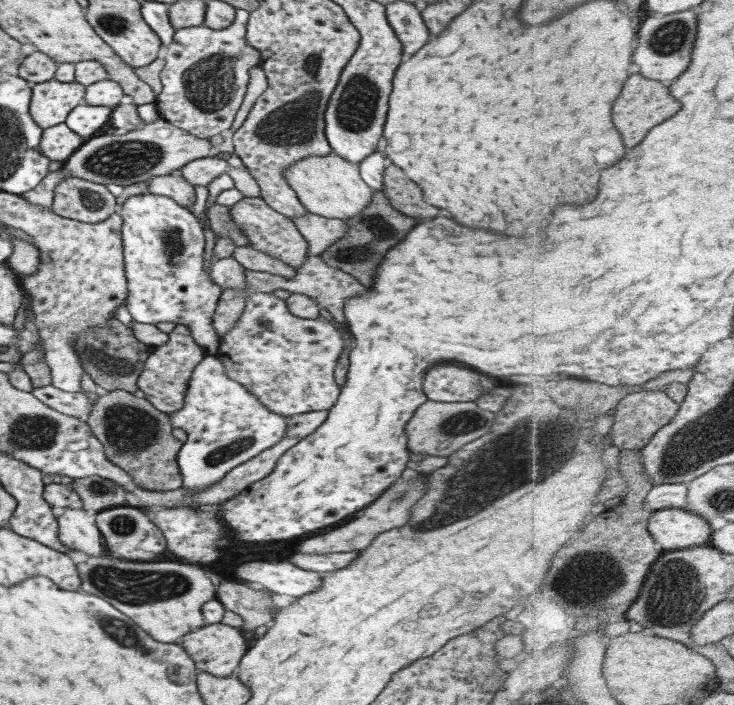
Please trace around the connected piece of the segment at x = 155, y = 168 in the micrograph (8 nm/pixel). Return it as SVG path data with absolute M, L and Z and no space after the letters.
M158 118L139 130L120 134L103 134L85 141L57 171L49 172L38 187L25 193L22 198L30 204L50 209L53 206L54 189L69 176L88 180L108 187L110 184L126 187L138 182L149 182L149 193L168 196L179 205L191 208L195 204L195 189L178 171L189 162L211 156L211 142L177 128Z

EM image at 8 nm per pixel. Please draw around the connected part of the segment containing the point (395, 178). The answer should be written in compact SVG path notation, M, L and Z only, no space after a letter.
M394 164L383 172L384 194L390 204L402 214L412 218L434 218L438 216L438 208L426 204L422 200L422 190L418 184L410 182L402 170Z

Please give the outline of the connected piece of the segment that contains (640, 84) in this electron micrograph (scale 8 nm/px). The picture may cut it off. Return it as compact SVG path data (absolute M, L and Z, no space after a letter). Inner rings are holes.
M636 74L634 78L630 78L630 86L626 86L626 94L622 94L622 98L618 100L618 106L614 110L614 120L618 122L618 128L622 130L628 146L638 146L646 138L640 134L648 134L648 130L670 120L672 116L676 116L682 110L682 102L678 102L678 97L672 96L670 90L672 88L666 86L664 82L648 80L642 74Z

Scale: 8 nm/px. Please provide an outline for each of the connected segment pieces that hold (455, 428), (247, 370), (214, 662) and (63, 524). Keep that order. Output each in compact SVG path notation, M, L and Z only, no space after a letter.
M427 400L416 409L413 417L406 423L405 433L408 450L423 455L422 459L411 459L406 467L419 473L429 475L434 470L444 467L448 457L465 444L486 434L494 424L496 413L482 410L475 401L472 402L434 402Z
M232 256L221 258L211 265L209 273L214 283L224 289L240 289L245 295L245 309L230 332L221 336L217 356L224 365L226 374L243 384L255 394L264 406L283 417L293 417L307 412L328 412L338 400L341 386L335 381L334 373L343 350L345 336L333 322L322 319L300 318L291 314L286 301L273 293L254 293L245 290L245 268Z
M214 623L194 629L182 637L184 650L194 659L197 672L215 677L236 673L242 657L249 649L241 628Z
M65 508L57 518L57 523L58 539L68 549L90 554L90 557L107 555L95 514L86 512L83 508Z

